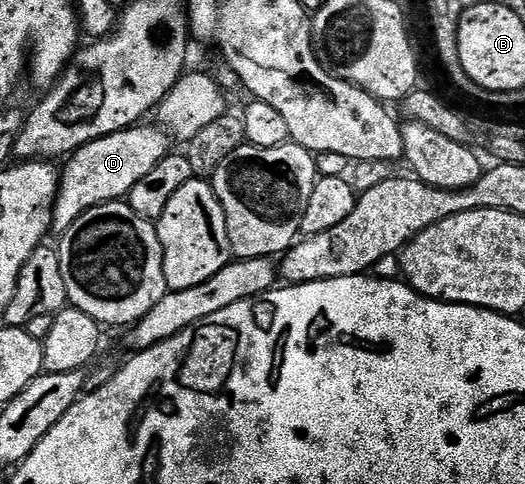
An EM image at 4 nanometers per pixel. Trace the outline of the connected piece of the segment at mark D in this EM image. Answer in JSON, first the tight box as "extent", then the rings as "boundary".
{"extent":[52,126,172,234],"boundary":[[[158,126],[142,127],[126,128],[122,132],[114,132],[111,136],[88,142],[65,161],[66,169],[64,167],[61,169],[58,195],[55,196],[52,205],[52,228],[55,233],[61,234],[68,231],[72,222],[76,222],[76,218],[80,218],[80,214],[84,214],[96,206],[129,197],[132,186],[136,186],[136,182],[140,182],[140,178],[144,178],[168,155],[171,151],[170,146],[172,146],[170,136]]]}

